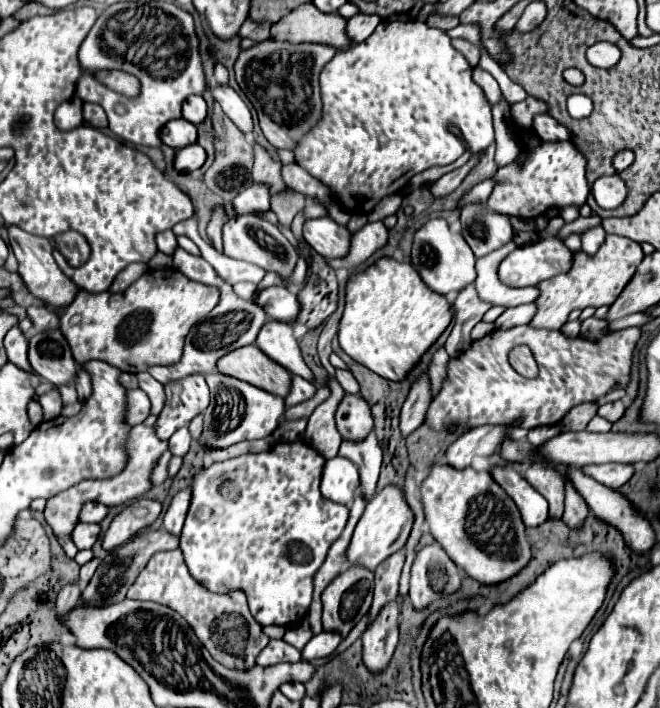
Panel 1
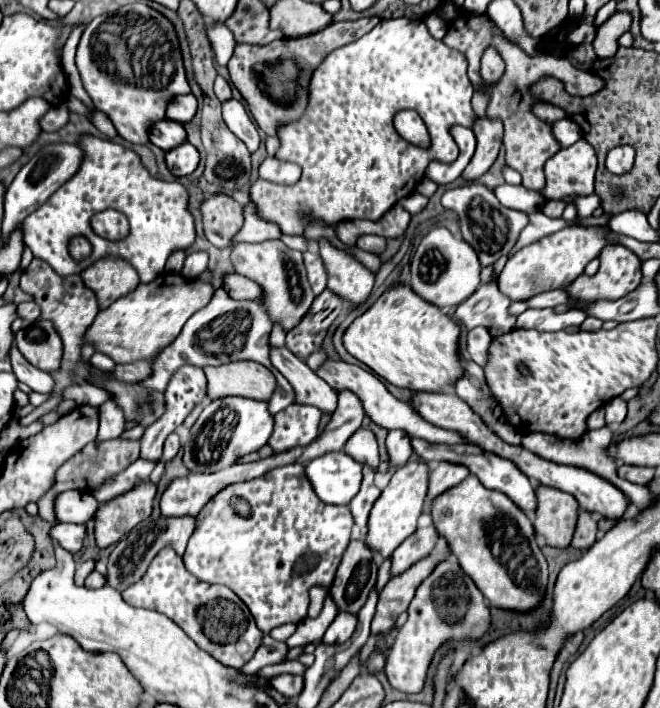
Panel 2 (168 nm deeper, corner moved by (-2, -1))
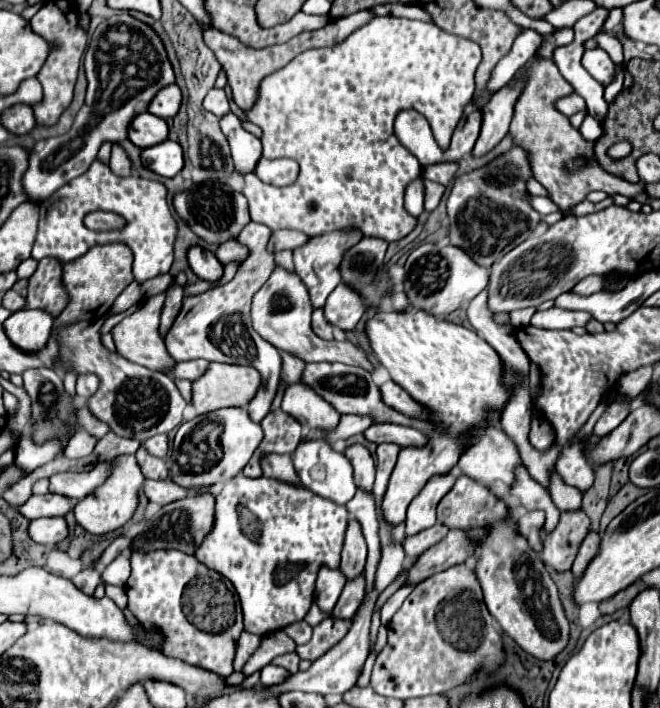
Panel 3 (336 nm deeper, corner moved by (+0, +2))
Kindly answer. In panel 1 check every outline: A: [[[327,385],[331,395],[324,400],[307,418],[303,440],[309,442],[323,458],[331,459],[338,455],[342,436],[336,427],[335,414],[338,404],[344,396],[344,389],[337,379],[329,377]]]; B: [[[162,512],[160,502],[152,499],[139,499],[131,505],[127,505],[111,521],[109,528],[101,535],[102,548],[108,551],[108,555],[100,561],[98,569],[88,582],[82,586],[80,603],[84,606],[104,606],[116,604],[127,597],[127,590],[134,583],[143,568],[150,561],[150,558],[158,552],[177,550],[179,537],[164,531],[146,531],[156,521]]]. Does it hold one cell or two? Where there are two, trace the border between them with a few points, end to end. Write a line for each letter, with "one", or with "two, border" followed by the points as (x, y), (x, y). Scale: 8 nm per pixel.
A: one
B: two, border (144, 530), (135, 533), (124, 544), (114, 548), (110, 553)

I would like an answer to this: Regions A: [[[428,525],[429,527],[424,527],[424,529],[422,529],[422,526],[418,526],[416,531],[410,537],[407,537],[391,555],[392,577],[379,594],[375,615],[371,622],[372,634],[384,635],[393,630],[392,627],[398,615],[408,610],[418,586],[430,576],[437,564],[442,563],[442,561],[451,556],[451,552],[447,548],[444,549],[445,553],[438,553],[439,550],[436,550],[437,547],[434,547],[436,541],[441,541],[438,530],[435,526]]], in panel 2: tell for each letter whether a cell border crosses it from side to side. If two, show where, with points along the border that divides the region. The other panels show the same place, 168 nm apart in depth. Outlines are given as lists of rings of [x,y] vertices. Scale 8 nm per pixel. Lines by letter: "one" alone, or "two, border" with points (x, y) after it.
A: two, border (436, 550), (431, 551), (413, 562), (402, 572), (392, 576)

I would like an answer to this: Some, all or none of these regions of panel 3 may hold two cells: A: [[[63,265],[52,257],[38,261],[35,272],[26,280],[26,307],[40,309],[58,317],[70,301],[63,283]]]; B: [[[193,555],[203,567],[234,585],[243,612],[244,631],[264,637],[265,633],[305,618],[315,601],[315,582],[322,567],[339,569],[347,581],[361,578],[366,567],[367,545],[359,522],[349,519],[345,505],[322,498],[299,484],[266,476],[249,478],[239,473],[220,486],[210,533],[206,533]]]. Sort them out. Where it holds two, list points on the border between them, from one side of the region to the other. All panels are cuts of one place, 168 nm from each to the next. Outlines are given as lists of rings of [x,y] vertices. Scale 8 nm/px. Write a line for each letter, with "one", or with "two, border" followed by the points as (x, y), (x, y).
A: one
B: two, border (349, 519), (338, 561), (339, 568)

